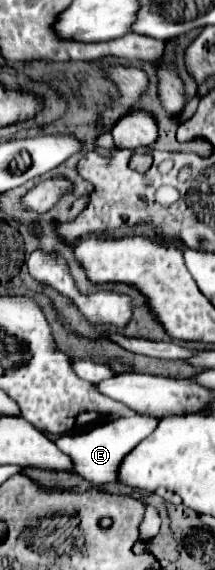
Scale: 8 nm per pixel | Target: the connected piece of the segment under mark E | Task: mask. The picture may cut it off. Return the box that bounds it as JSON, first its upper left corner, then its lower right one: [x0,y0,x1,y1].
[57,414,159,484]

